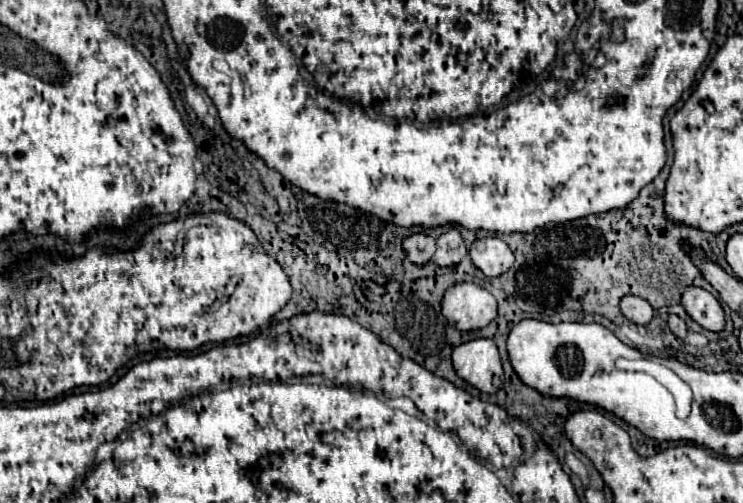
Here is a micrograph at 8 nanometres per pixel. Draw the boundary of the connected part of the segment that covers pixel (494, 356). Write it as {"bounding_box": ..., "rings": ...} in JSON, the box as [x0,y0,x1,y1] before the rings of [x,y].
{"bounding_box":[453,338,503,394],"rings":[[[475,338],[453,348],[455,372],[477,390],[495,394],[503,384],[503,366],[491,338]]]}

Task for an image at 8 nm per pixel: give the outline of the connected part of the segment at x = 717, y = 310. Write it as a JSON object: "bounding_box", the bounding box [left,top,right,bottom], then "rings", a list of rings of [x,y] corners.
{"bounding_box":[681,286,725,330],"rings":[[[689,286],[681,296],[681,304],[687,310],[687,314],[705,330],[723,330],[725,314],[719,300],[711,292],[697,286]]]}

